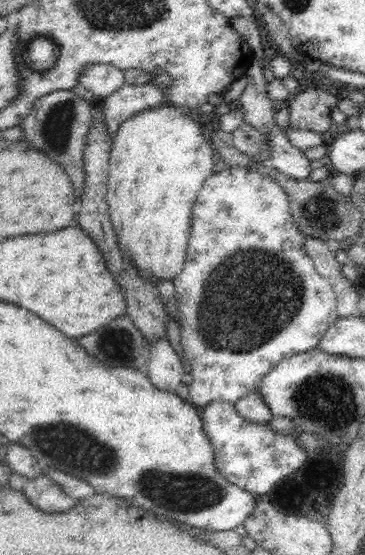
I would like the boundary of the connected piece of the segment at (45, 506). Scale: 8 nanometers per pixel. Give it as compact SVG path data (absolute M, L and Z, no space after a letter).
M48 475L28 479L22 489L28 502L42 512L66 512L74 507L76 501L56 485Z

